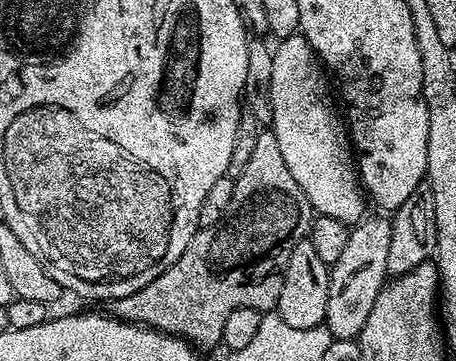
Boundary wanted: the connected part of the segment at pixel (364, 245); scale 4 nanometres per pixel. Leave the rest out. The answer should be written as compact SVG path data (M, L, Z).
M364 216L348 232L347 242L341 251L337 263L330 266L329 307L325 307L325 324L332 338L337 341L354 341L377 303L377 295L383 290L388 280L387 264L389 263L389 239L391 222L386 216Z

